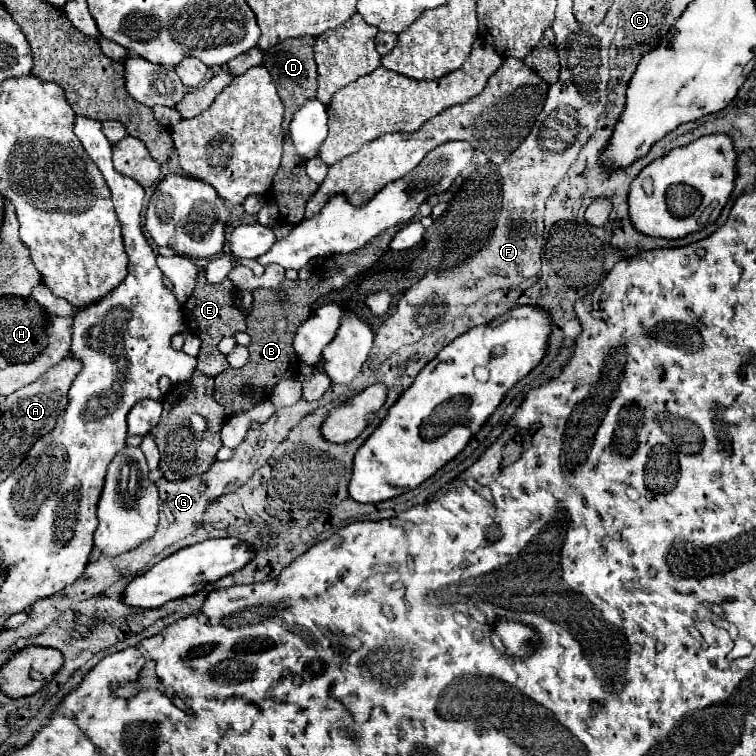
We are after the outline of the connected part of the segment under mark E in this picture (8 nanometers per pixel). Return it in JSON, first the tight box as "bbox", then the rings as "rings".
{"bbox":[182,268,246,376],"rings":[[[200,268],[196,288],[194,288],[192,296],[186,300],[186,304],[182,306],[186,326],[202,340],[202,348],[198,354],[198,372],[202,372],[206,376],[216,376],[230,366],[226,356],[218,350],[218,342],[224,336],[234,336],[236,332],[246,330],[246,314],[236,306],[236,294],[238,294],[238,290],[232,280],[226,278],[216,286],[208,284],[208,280],[204,280],[204,268]]]}

